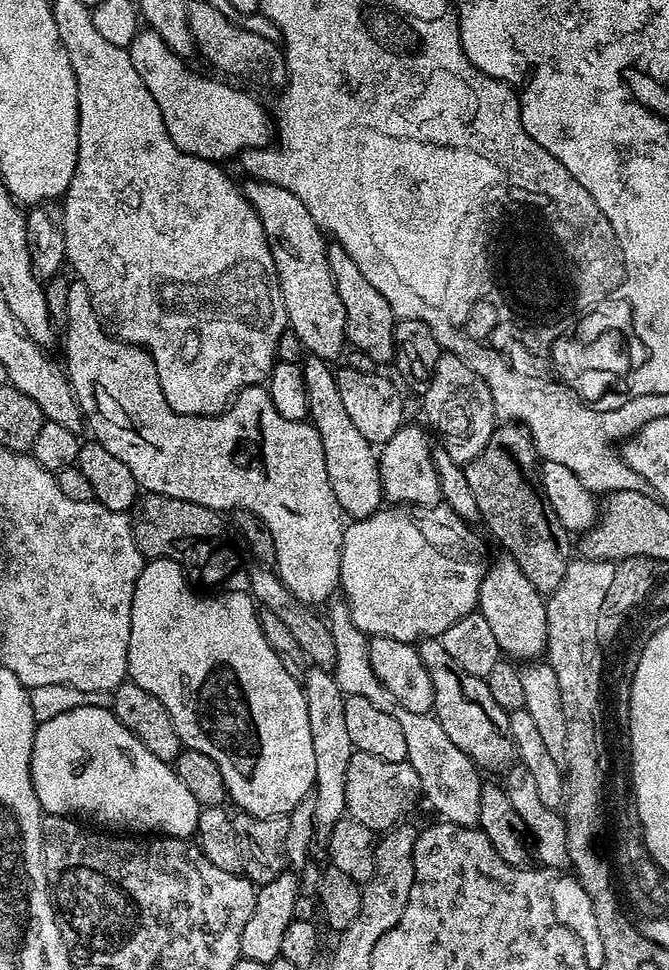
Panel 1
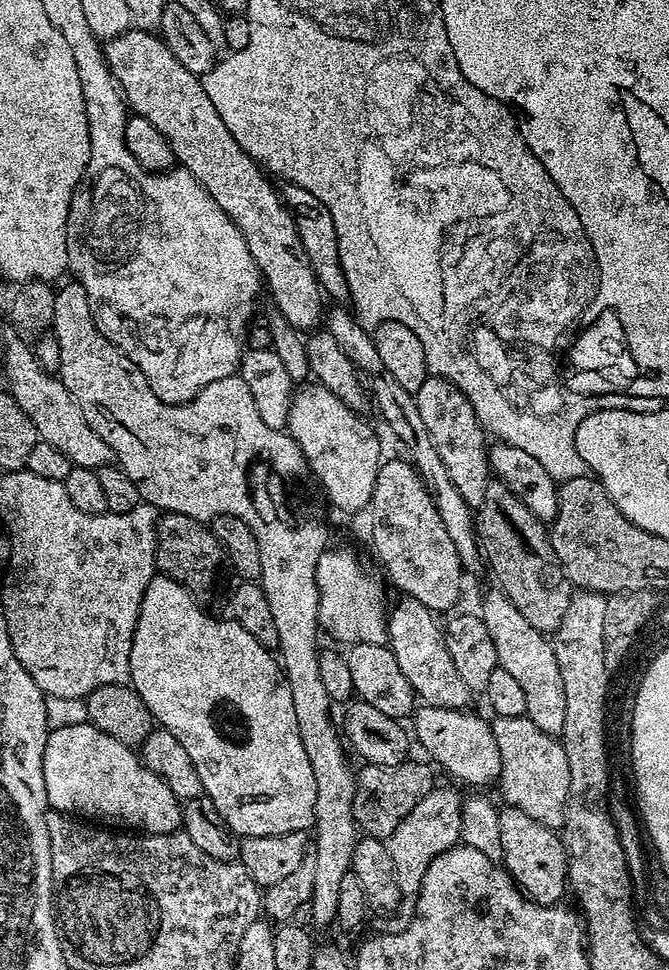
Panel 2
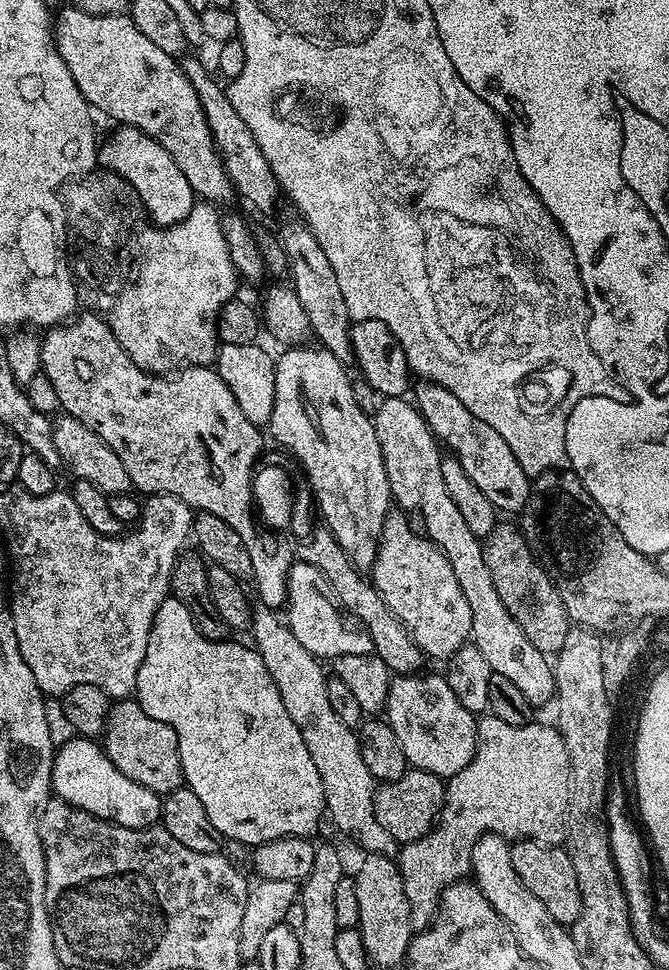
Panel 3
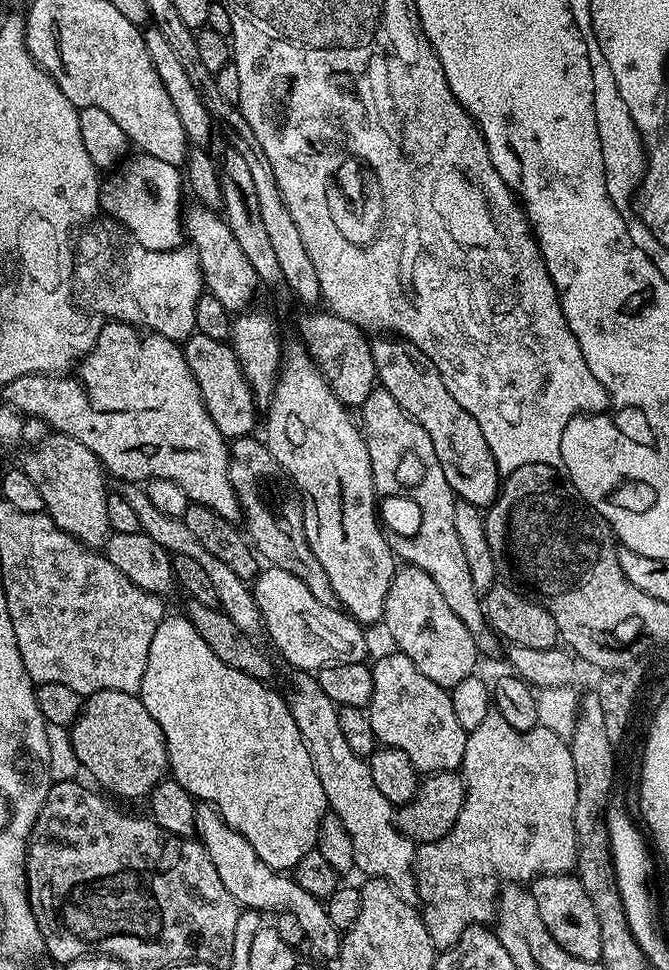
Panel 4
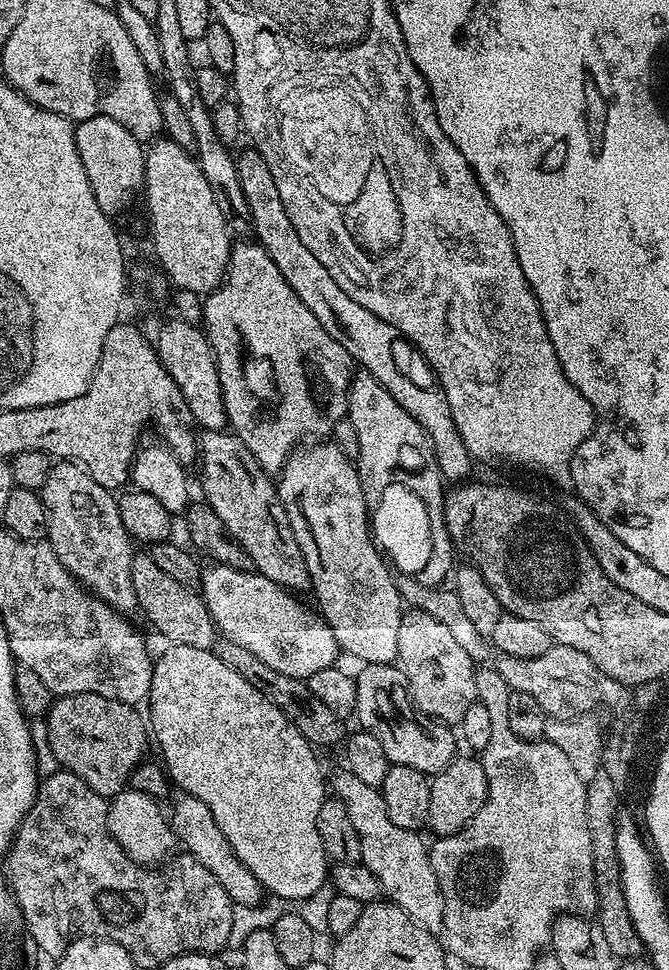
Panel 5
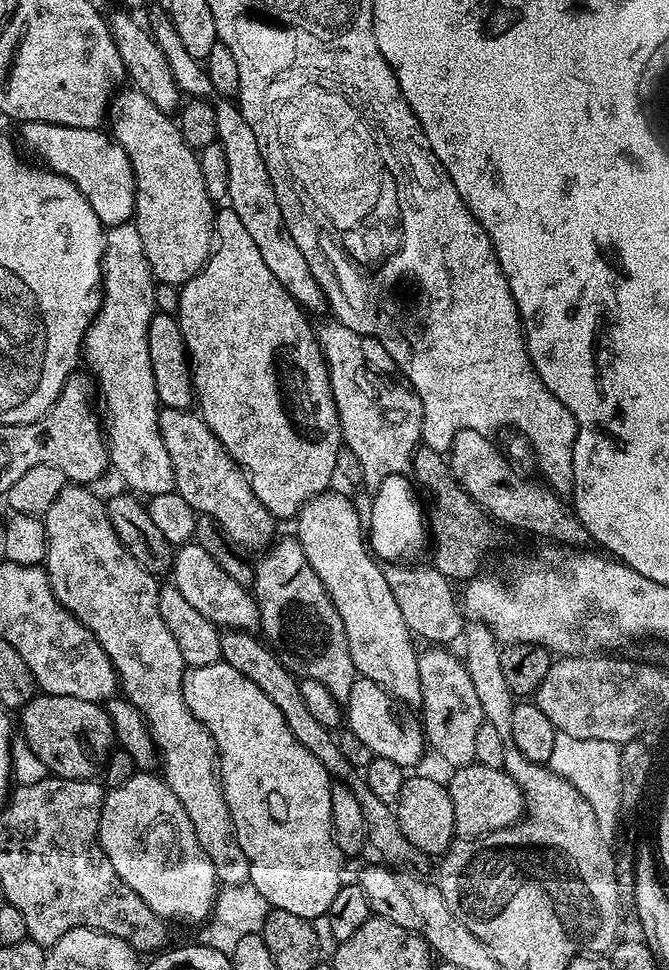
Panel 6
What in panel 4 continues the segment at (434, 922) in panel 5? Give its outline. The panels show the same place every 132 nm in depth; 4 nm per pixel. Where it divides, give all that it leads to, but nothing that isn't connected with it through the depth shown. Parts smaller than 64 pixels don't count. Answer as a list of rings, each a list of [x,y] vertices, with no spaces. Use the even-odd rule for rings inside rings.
[[[297,671],[295,675],[296,677],[292,680],[292,693],[287,693],[286,696],[288,708],[294,714],[294,722],[298,722],[302,742],[306,742],[310,762],[314,762],[314,774],[318,774],[318,782],[322,782],[322,790],[326,794],[328,808],[335,816],[342,818],[346,831],[350,833],[356,868],[364,871],[365,877],[390,882],[390,886],[394,886],[396,893],[404,900],[415,901],[418,896],[415,869],[417,845],[396,827],[394,806],[378,791],[374,777],[370,775],[367,759],[354,754],[354,750],[350,750],[350,745],[346,743],[346,737],[342,735],[342,730],[338,727],[338,714],[340,713],[338,705],[330,698],[326,698],[326,693],[322,690],[322,686],[318,686],[315,675],[302,671]]]

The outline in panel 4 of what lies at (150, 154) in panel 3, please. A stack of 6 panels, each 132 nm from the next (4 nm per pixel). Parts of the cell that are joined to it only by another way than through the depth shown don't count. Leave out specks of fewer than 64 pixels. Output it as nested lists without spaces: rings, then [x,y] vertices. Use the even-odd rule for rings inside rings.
[[[141,152],[131,158],[129,157],[117,169],[118,174],[101,181],[101,209],[112,215],[109,217],[127,229],[137,242],[146,247],[146,250],[165,252],[181,247],[184,242],[184,206],[181,206],[184,180],[179,167]]]

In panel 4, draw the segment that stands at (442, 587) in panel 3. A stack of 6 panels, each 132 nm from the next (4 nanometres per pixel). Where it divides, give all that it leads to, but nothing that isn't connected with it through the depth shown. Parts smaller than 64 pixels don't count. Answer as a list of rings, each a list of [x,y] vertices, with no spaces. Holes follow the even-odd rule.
[[[404,566],[390,582],[390,590],[386,590],[386,606],[384,607],[383,627],[388,627],[395,647],[430,682],[438,682],[438,686],[451,690],[462,678],[473,675],[477,671],[476,656],[478,649],[476,639],[466,630],[462,618],[450,610],[446,598],[434,586],[434,578],[426,574],[426,570]]]

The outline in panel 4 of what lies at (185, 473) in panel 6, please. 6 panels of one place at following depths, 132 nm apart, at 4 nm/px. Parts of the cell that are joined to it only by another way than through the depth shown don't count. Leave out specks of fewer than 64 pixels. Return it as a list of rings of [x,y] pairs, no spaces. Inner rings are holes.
[[[255,435],[242,436],[229,445],[228,477],[231,485],[234,486],[236,497],[240,499],[247,535],[255,551],[271,567],[290,570],[294,578],[302,578],[302,582],[306,582],[310,594],[314,594],[314,598],[318,598],[322,606],[335,608],[338,603],[334,586],[330,586],[330,578],[326,578],[326,570],[322,570],[322,562],[314,558],[314,550],[310,550],[310,542],[306,540],[303,501],[296,496],[284,501],[280,508],[281,514],[278,515],[260,500],[258,482],[272,472],[275,473],[276,467],[267,443],[257,438]]]

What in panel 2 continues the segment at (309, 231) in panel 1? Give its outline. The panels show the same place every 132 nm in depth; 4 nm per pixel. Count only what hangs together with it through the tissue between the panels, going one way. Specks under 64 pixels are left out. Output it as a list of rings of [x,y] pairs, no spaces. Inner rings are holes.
[[[139,30],[123,32],[113,40],[103,45],[104,60],[108,63],[113,78],[124,93],[124,99],[135,115],[146,118],[147,122],[155,126],[173,148],[175,163],[181,168],[190,170],[198,182],[226,210],[226,214],[242,230],[242,238],[246,238],[246,246],[250,246],[250,254],[258,266],[266,292],[272,295],[275,311],[281,312],[290,322],[290,326],[301,330],[316,330],[321,327],[326,315],[326,297],[320,287],[314,270],[308,265],[308,260],[300,250],[298,230],[294,226],[294,218],[285,206],[278,188],[271,184],[269,173],[255,160],[249,158],[246,150],[234,142],[234,134],[226,130],[226,122],[214,110],[214,102],[206,95],[204,81],[201,77],[186,70],[178,62],[174,54],[159,35]]]

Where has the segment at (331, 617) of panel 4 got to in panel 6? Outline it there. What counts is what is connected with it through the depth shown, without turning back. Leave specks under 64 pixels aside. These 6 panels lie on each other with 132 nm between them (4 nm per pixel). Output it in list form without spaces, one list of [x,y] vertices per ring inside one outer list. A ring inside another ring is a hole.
[[[189,542],[181,545],[175,551],[170,578],[173,587],[185,595],[185,599],[189,600],[190,606],[193,606],[194,610],[197,610],[204,618],[215,624],[216,627],[228,630],[252,630],[259,625],[260,607],[256,605],[255,595],[238,582],[234,582],[234,578],[230,578],[230,574],[227,574],[226,570],[222,570],[218,566],[218,562],[214,561],[214,558],[206,553],[206,550],[203,550],[200,544]]]

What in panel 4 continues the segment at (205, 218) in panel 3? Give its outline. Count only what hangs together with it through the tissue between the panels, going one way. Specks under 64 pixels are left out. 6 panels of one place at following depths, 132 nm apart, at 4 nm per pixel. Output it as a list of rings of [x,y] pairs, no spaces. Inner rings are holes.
[[[93,223],[88,226],[93,228],[85,227],[85,232],[81,236],[79,233],[74,244],[74,284],[79,295],[80,292],[84,295],[85,302],[89,304],[87,307],[101,317],[120,320],[123,324],[131,324],[148,334],[165,336],[177,342],[187,340],[196,331],[195,306],[198,305],[201,293],[205,291],[204,275],[195,252],[188,246],[165,252],[146,250],[120,224],[108,223],[110,224]]]

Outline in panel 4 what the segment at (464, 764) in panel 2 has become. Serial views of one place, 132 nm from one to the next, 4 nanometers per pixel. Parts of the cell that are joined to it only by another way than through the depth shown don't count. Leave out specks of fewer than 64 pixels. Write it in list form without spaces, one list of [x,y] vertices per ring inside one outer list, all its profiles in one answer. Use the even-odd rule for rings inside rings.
[[[392,650],[389,656],[380,656],[376,664],[371,665],[374,678],[374,694],[367,706],[370,726],[374,726],[374,734],[381,745],[402,750],[410,762],[414,762],[416,771],[421,774],[433,772],[456,772],[463,765],[466,754],[466,738],[468,733],[458,723],[458,717],[454,715],[454,706],[449,689],[438,686],[438,682],[430,682],[426,674],[422,674],[398,650]]]

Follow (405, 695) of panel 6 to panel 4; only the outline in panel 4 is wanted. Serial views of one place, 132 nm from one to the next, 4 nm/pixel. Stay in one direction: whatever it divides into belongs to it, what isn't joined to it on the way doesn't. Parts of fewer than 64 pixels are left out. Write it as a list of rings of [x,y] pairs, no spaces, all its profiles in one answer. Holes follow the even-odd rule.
[[[295,343],[287,345],[266,404],[266,443],[275,467],[296,483],[304,504],[306,540],[334,586],[339,607],[361,626],[379,625],[398,560],[378,519],[378,497],[364,433],[351,420],[351,411],[334,394],[303,343]]]

